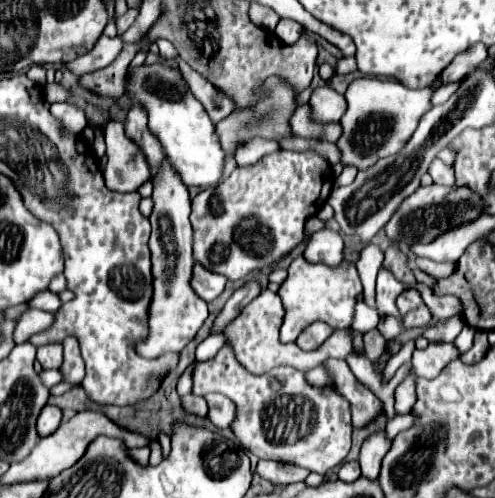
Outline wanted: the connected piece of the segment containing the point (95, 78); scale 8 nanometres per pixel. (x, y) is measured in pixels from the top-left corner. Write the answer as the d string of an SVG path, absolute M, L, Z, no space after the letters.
M140 43L124 45L120 57L116 61L112 61L112 65L84 75L82 77L82 85L88 87L88 89L94 89L100 95L112 95L112 97L118 99L124 93L126 71L128 71L128 65L134 59L138 47L140 47Z

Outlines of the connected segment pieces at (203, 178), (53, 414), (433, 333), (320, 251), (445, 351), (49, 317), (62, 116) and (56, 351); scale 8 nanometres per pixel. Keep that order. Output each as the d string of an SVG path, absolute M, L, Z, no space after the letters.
M142 65L132 71L132 77L126 85L132 93L132 99L148 111L148 127L162 143L162 149L168 161L178 169L184 185L192 187L212 187L218 185L224 173L224 149L216 135L216 127L210 121L206 109L198 99L192 97L184 85L182 73L164 65Z
M46 405L42 409L42 413L40 413L40 417L38 417L38 423L36 423L38 435L44 437L44 435L54 433L58 429L60 421L62 421L62 411L58 407L54 407L54 405Z
M457 314L439 320L435 326L427 327L422 336L431 342L453 342L464 325L464 319Z
M322 229L314 233L312 239L308 241L304 257L310 263L324 263L328 267L336 267L342 261L342 249L344 249L344 241L340 233Z
M430 343L424 351L414 351L412 355L412 369L418 377L424 379L432 379L436 375L440 375L440 369L444 369L444 365L450 359L460 357L458 349L454 343Z
M28 309L20 319L18 319L18 325L16 325L16 331L14 331L14 341L16 343L24 343L28 341L32 335L36 333L42 333L46 331L48 327L54 325L54 313L48 313L48 311L40 311L40 309Z
M54 103L50 109L52 109L52 115L60 119L64 127L63 131L70 132L70 135L80 135L82 129L86 127L86 115L82 107L74 103Z
M62 345L38 347L36 359L40 361L42 369L60 369L60 365L62 365Z

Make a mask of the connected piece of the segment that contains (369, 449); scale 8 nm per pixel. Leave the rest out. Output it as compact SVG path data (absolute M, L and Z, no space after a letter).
M384 433L368 437L362 445L360 459L358 459L358 463L362 467L362 477L374 481L378 477L380 463L382 463L382 457L386 453L388 453L388 439L384 437Z

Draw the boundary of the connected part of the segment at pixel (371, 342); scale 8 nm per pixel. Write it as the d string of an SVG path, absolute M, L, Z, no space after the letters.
M374 329L364 335L364 353L362 355L366 355L370 361L374 361L374 357L380 357L384 353L384 347L386 347L384 337Z

